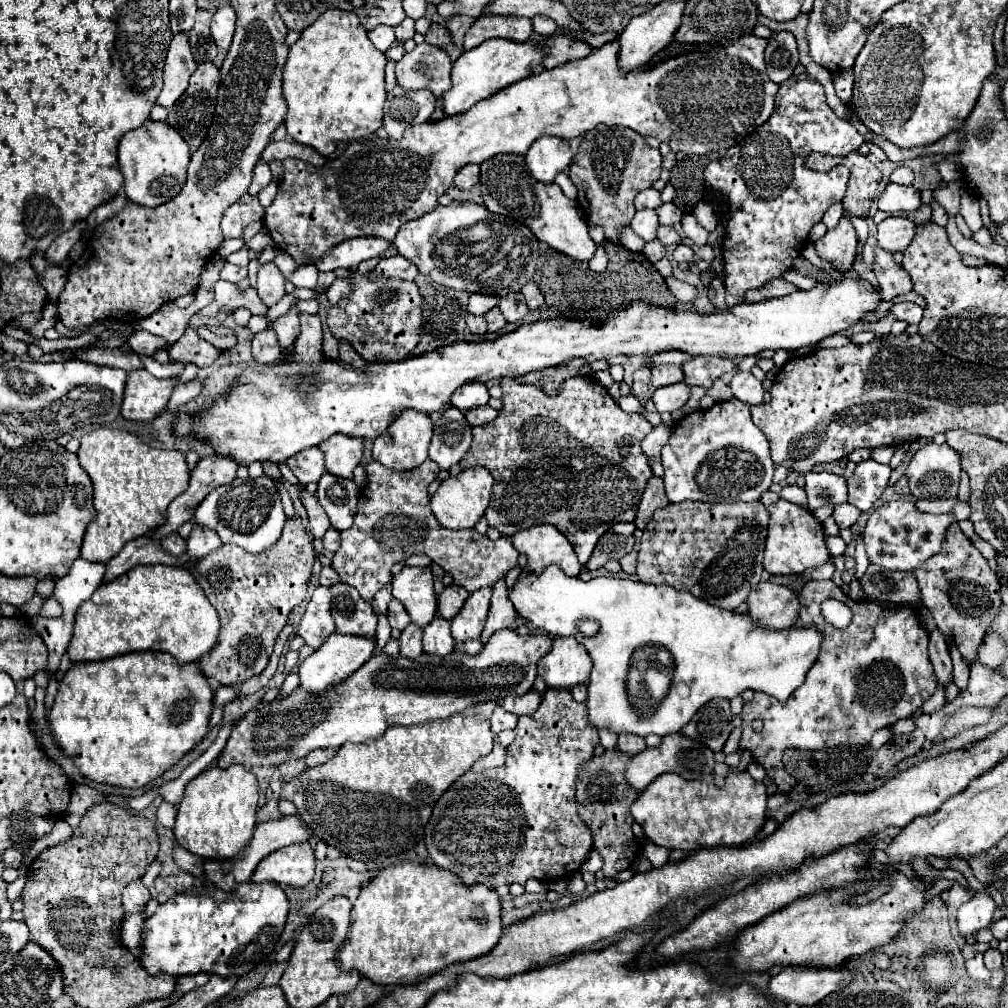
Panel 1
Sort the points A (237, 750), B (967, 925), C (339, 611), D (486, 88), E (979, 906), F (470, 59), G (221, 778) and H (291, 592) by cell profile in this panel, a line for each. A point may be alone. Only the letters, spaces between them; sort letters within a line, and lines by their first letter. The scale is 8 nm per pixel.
A
B E
C
D F
G
H

